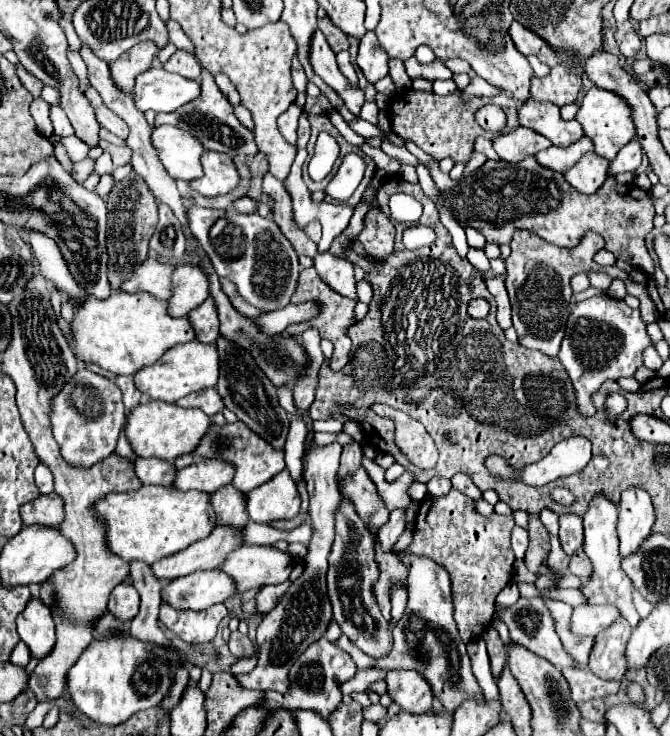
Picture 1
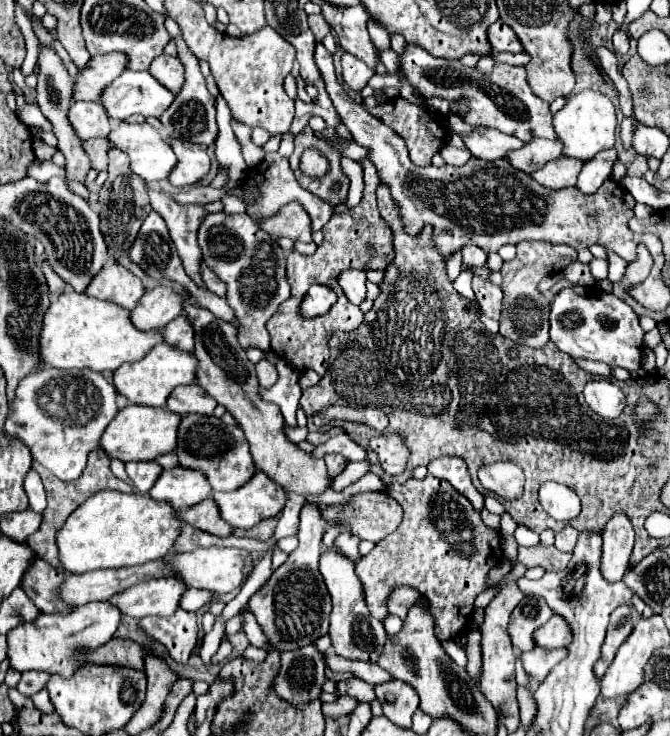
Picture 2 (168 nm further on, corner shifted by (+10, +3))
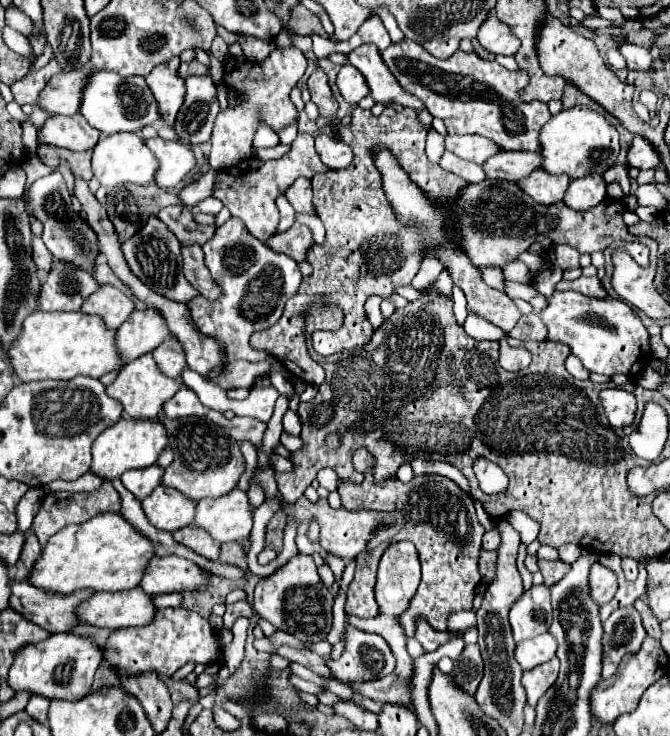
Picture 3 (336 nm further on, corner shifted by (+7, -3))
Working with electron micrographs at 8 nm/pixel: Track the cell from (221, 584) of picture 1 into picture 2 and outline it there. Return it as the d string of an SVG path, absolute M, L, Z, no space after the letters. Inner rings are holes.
M158 578L136 584L122 594L110 598L122 614L144 618L144 616L172 616L180 608L180 598L186 592L186 584L178 578Z

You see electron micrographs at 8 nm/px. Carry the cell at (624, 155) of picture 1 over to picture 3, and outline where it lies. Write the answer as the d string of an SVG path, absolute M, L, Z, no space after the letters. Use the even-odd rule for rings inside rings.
M589 174L583 178L577 178L569 184L563 202L571 210L589 210L597 206L597 202L603 202L607 198L605 192L605 180L601 174Z

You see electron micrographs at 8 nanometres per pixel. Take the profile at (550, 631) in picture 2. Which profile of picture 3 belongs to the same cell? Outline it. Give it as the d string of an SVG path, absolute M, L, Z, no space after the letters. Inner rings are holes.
M545 632L537 638L531 638L529 642L519 642L515 648L515 660L519 662L521 670L531 670L555 656L557 640Z

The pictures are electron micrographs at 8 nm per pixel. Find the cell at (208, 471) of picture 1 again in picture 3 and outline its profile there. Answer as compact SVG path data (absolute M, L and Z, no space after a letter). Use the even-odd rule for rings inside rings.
M157 486L153 494L141 500L143 512L157 530L175 532L185 528L195 518L195 502L185 498L181 492L165 486Z

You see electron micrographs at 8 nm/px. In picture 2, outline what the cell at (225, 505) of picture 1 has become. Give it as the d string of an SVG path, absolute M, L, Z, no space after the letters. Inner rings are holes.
M210 498L202 500L202 504L194 504L194 508L190 510L184 508L182 512L178 512L178 516L190 522L192 526L216 536L228 536L232 532L230 524L226 524L222 516L218 516L218 506Z

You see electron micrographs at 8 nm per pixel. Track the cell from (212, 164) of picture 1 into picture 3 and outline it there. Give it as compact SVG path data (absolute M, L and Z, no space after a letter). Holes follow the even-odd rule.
M151 138L145 140L149 150L153 150L153 156L159 160L159 168L155 174L155 182L161 188L175 188L181 184L181 180L195 168L195 156L189 146L175 142L175 140L163 140L163 138Z

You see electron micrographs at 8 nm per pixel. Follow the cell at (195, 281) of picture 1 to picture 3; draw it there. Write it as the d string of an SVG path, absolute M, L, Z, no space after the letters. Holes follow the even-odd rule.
M147 308L133 312L127 322L115 332L115 348L121 356L121 362L129 364L131 360L153 352L165 338L169 338L165 320L157 310Z

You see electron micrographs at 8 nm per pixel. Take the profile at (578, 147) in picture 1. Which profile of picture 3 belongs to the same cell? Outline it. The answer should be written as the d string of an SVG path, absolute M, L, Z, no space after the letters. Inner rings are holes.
M497 152L483 164L487 178L517 182L541 166L539 152Z

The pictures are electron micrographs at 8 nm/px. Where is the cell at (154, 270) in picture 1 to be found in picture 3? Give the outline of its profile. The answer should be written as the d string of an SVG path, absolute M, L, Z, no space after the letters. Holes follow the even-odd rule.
M101 286L83 302L81 312L99 316L109 330L117 330L133 312L133 300L113 286Z

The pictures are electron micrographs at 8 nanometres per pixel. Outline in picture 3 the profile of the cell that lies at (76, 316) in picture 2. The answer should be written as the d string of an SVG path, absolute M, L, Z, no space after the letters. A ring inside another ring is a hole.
M33 312L25 318L21 334L7 348L9 364L21 382L33 380L71 380L79 374L101 378L121 368L115 350L115 332L107 330L101 318L81 312Z

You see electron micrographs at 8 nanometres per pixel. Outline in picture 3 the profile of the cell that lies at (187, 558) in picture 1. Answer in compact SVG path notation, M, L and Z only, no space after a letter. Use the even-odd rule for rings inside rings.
M13 580L13 594L9 596L9 608L17 610L23 618L29 618L29 622L55 632L69 632L75 626L75 608L91 596L89 590L77 592L71 596L59 596L59 594L47 594L35 586L31 586L27 580L17 582Z

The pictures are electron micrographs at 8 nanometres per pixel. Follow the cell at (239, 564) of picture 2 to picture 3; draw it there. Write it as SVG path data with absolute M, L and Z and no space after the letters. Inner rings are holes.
M153 556L147 566L139 586L147 594L167 594L181 590L195 590L205 586L205 574L189 560L179 556Z

